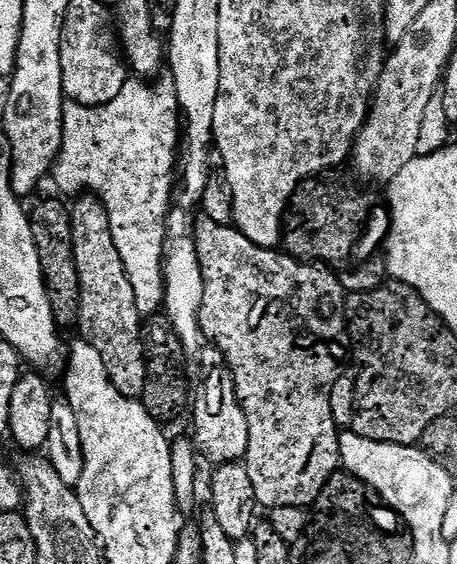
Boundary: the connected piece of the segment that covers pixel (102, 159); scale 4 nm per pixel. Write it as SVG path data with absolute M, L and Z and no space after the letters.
M160 75L151 83L128 78L121 94L117 94L113 102L102 104L99 108L86 108L84 104L73 103L64 107L63 144L53 165L55 184L63 192L79 194L86 190L98 196L103 203L105 214L109 216L113 246L117 246L117 254L121 254L129 286L133 286L133 298L137 298L137 310L143 318L156 315L164 307L163 253L169 234L167 207L170 209L173 204L173 185L177 180L177 153L180 148L181 117L175 84L170 75Z

